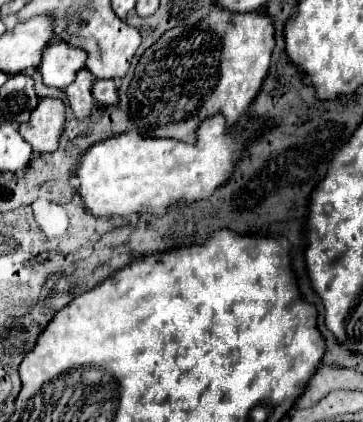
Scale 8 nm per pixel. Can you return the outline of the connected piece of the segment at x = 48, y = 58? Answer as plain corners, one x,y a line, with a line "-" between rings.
54,40
44,48
38,72
46,86
62,90
74,80
76,72
84,68
84,64
86,52
82,48
74,48
64,40

